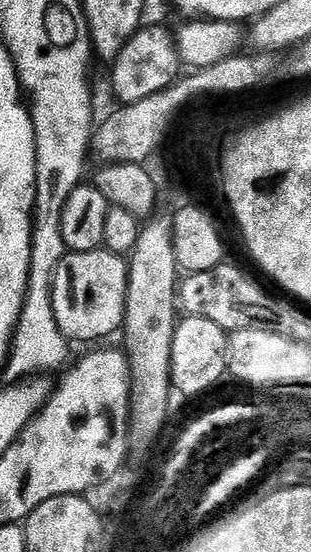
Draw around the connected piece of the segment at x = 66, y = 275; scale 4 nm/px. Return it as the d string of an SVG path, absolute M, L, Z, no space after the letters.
M100 248L93 252L63 255L51 285L52 308L57 327L71 344L107 338L124 325L128 281L128 259L122 254Z

